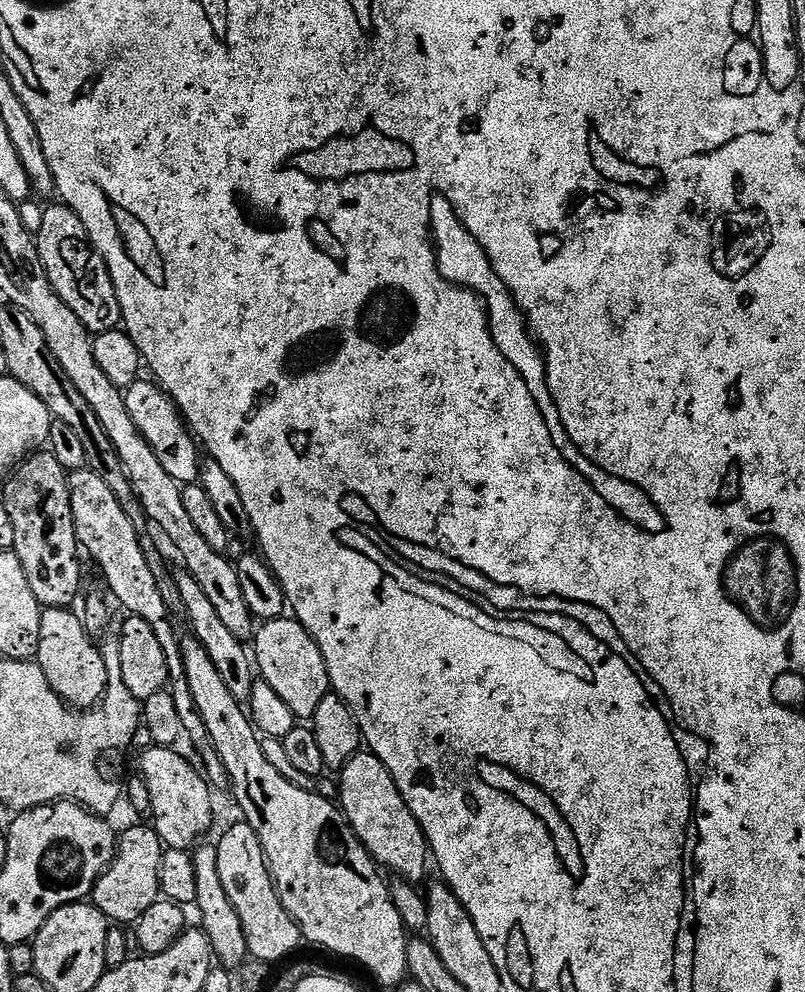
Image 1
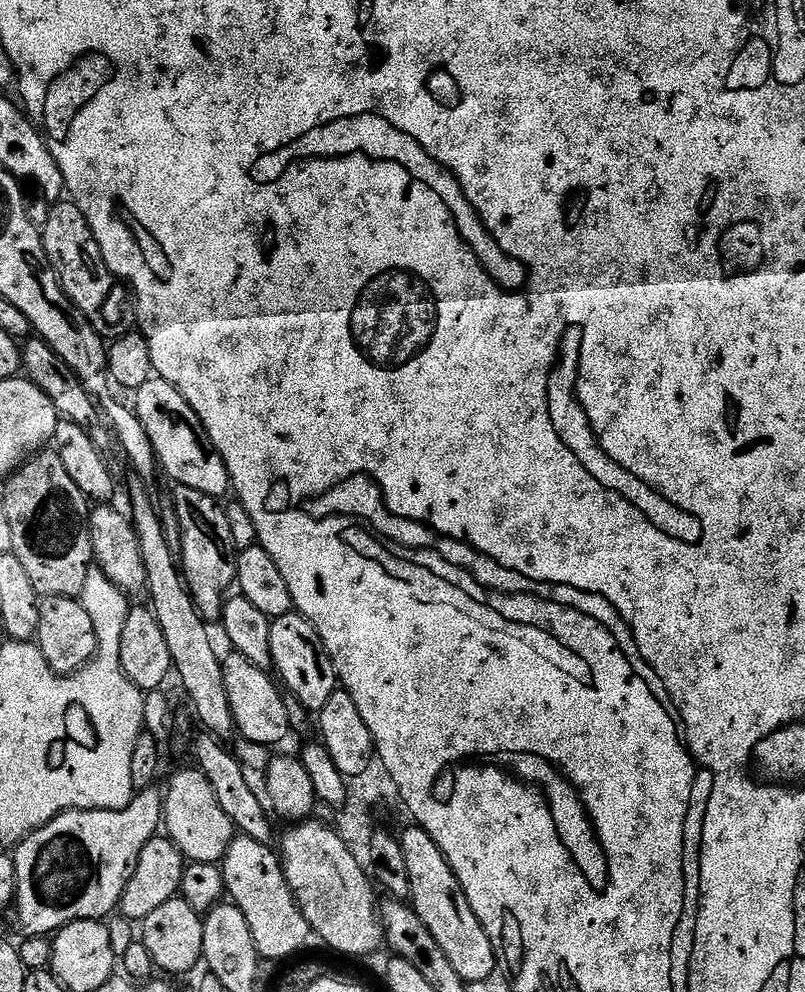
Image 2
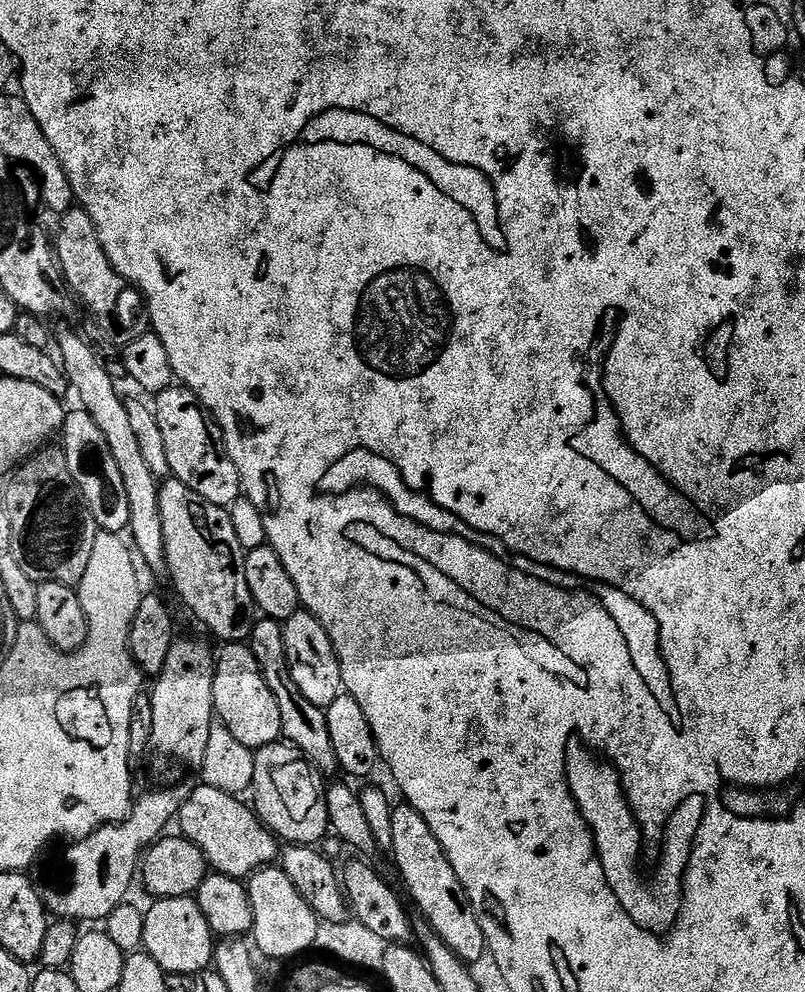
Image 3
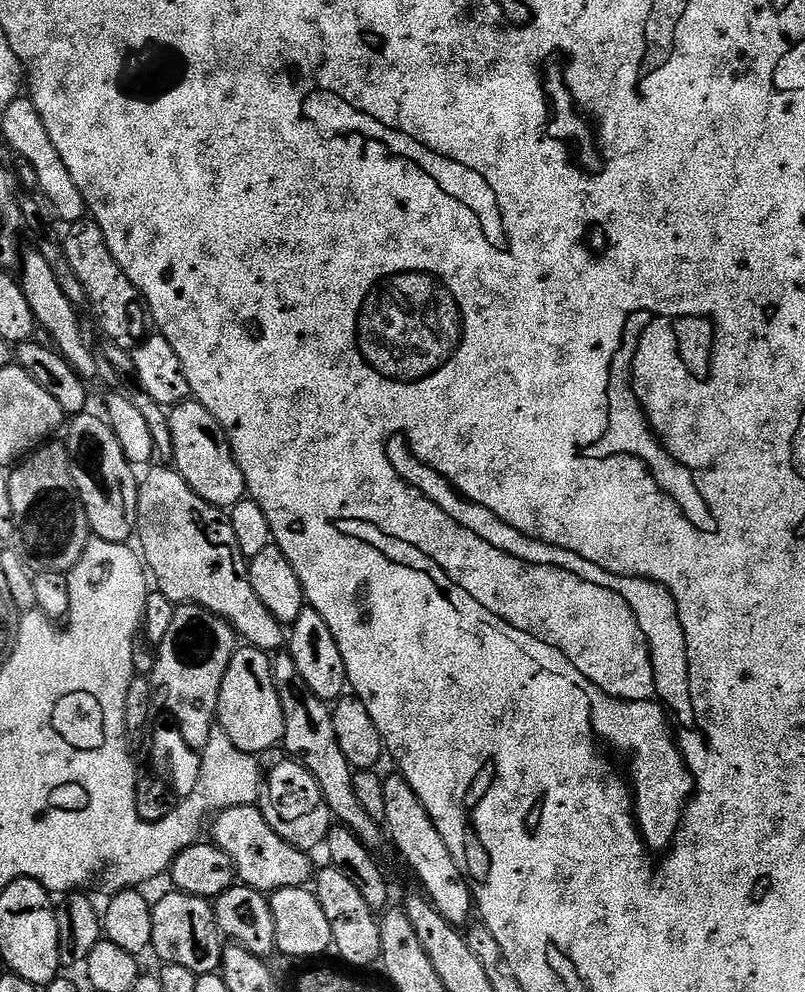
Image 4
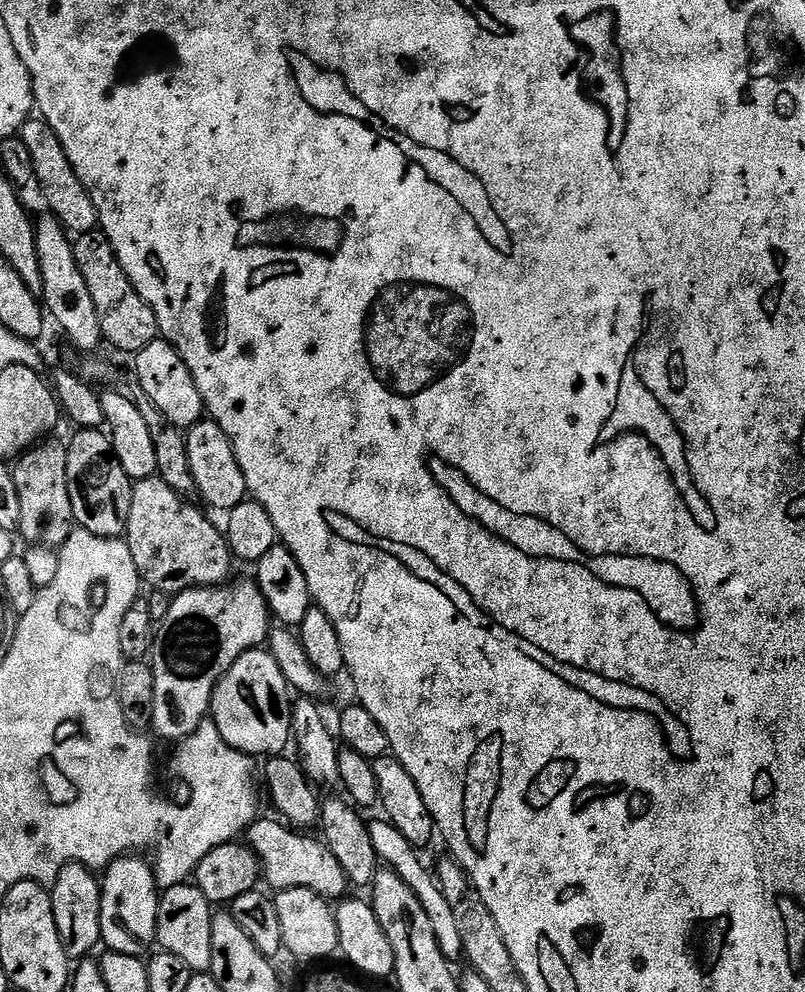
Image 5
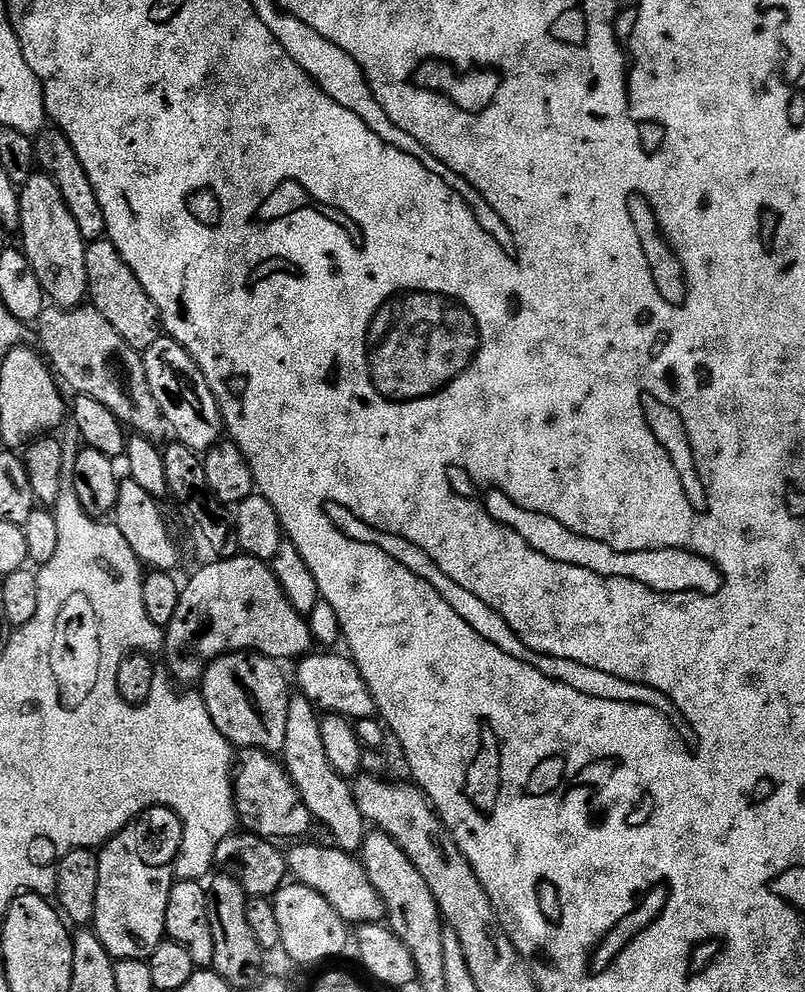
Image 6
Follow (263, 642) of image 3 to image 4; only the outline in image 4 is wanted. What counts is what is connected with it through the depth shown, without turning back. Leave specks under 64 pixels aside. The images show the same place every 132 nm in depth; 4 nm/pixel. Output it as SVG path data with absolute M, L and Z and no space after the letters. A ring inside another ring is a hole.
M281 650L275 653L271 662L274 686L278 690L284 715L283 751L313 776L331 815L343 827L352 831L362 843L367 844L369 849L377 850L376 848L386 844L386 832L381 821L370 818L370 814L362 810L362 802L358 802L358 794L354 794L354 769L342 754L338 738L335 737L332 708L317 698L310 686L306 686L306 678L298 674L298 666L294 666L291 651Z

